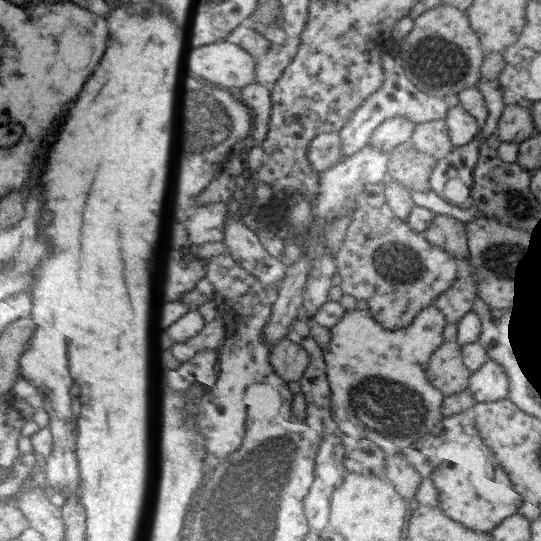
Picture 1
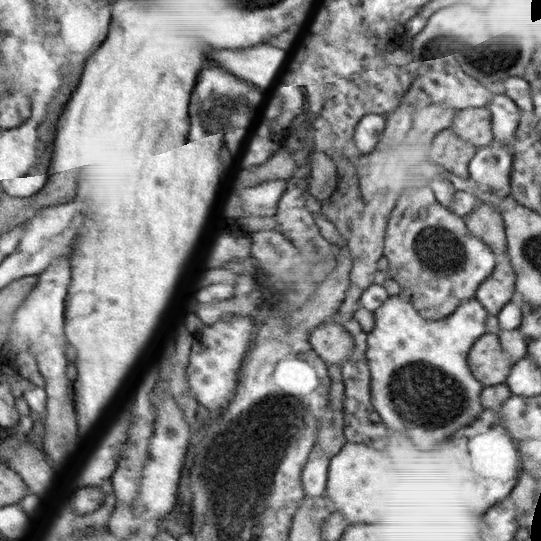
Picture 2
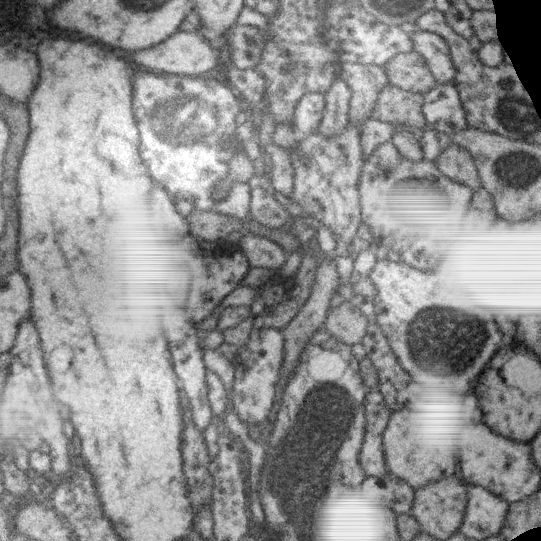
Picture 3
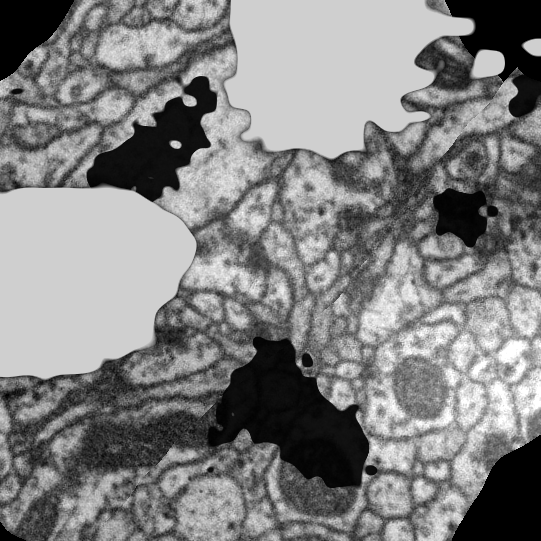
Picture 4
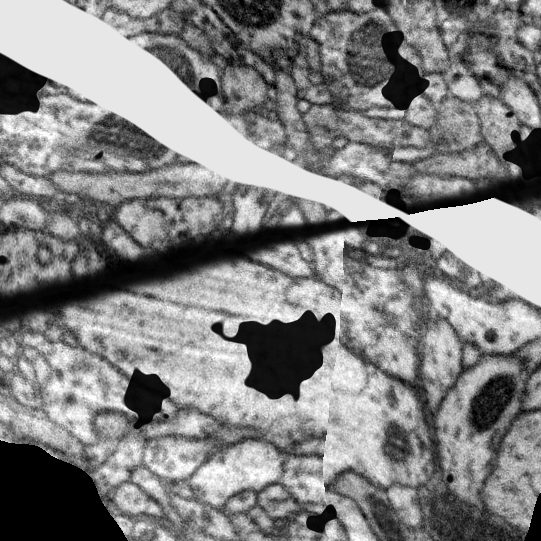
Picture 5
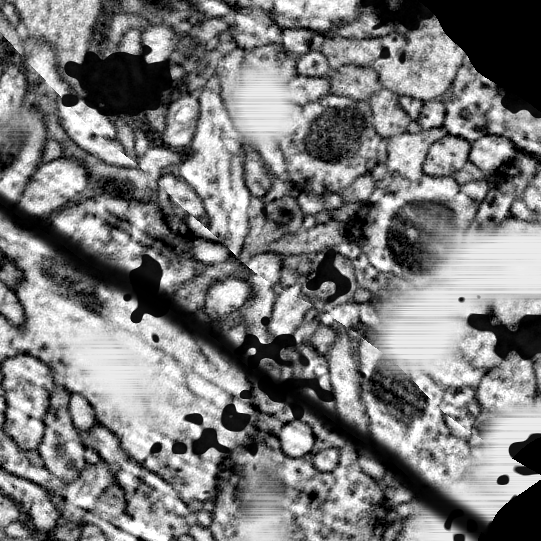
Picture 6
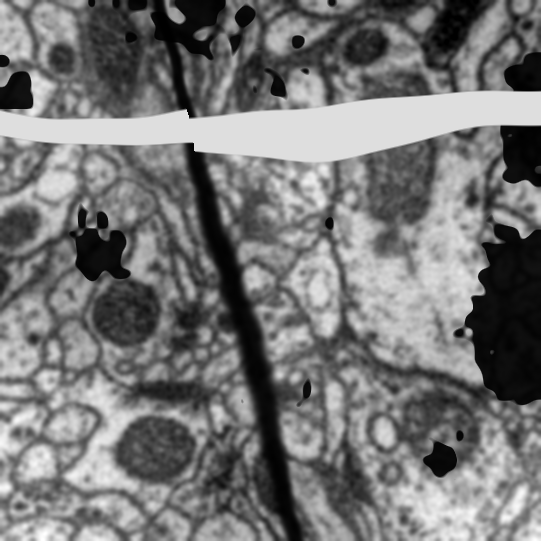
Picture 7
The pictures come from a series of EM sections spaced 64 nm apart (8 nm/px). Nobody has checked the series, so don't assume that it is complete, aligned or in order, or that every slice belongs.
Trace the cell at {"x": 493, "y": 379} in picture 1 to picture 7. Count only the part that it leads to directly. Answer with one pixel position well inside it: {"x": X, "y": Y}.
{"x": 38, "y": 464}

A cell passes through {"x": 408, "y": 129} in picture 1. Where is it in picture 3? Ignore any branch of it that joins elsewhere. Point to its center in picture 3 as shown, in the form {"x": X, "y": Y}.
{"x": 366, "y": 82}

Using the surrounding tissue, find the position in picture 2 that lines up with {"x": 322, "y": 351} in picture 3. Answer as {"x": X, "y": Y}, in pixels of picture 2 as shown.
{"x": 296, "y": 360}

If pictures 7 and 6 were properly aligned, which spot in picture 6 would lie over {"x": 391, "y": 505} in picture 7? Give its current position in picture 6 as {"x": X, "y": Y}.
{"x": 350, "y": 479}

